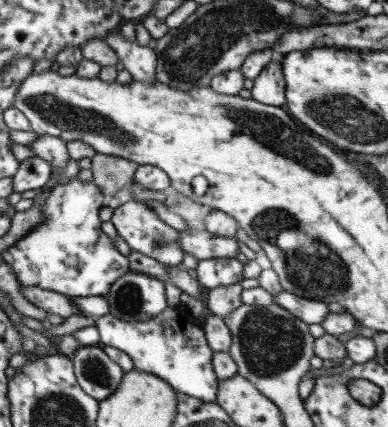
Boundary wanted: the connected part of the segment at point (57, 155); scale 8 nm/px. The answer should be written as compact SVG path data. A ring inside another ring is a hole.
M40 135L29 147L36 151L36 157L41 157L44 161L50 163L51 177L46 185L40 189L41 192L44 192L44 189L48 190L50 186L57 185L54 172L58 172L58 168L65 168L68 159L70 159L67 142L59 137Z

